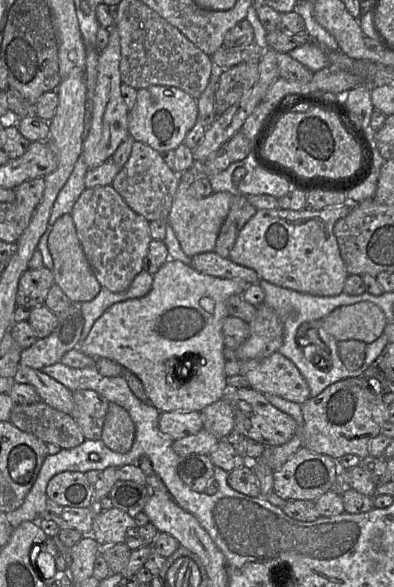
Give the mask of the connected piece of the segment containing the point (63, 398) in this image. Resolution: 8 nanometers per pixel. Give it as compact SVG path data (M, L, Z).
M19 364L17 380L32 385L41 401L66 414L73 410L73 392L42 370Z

